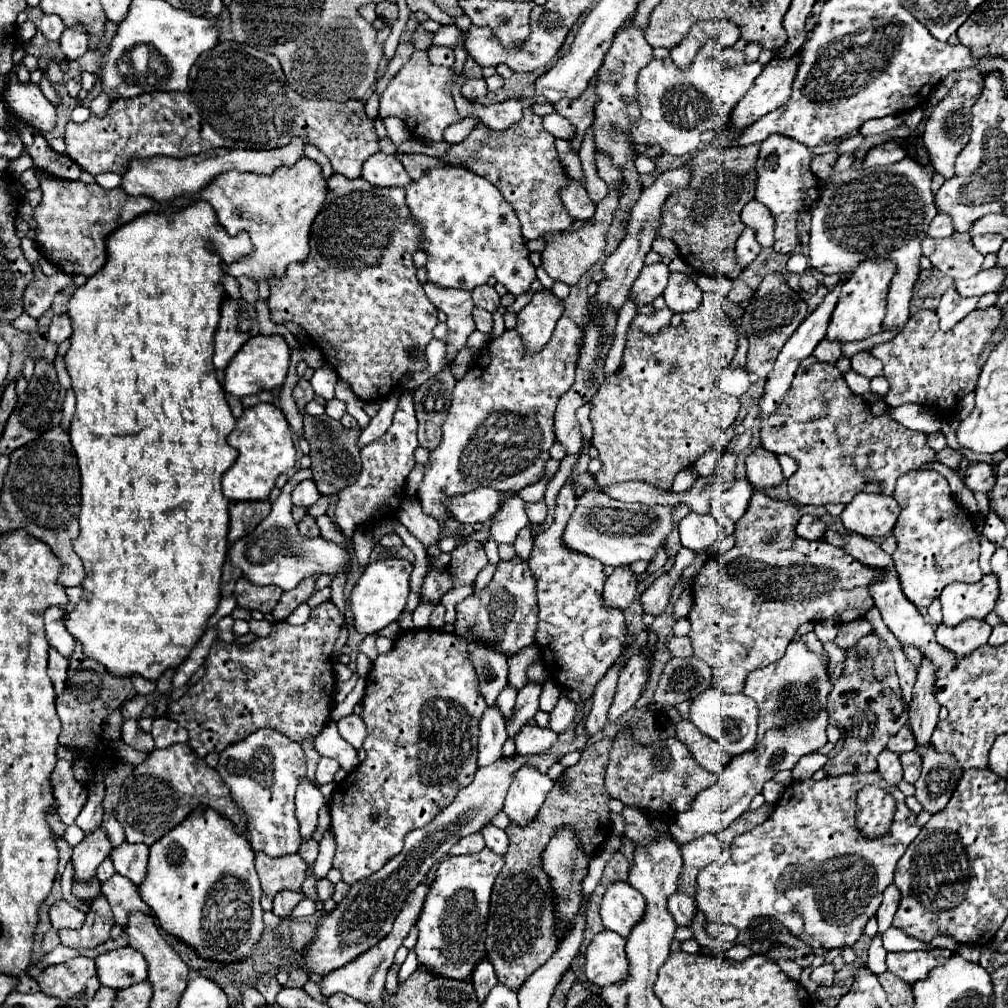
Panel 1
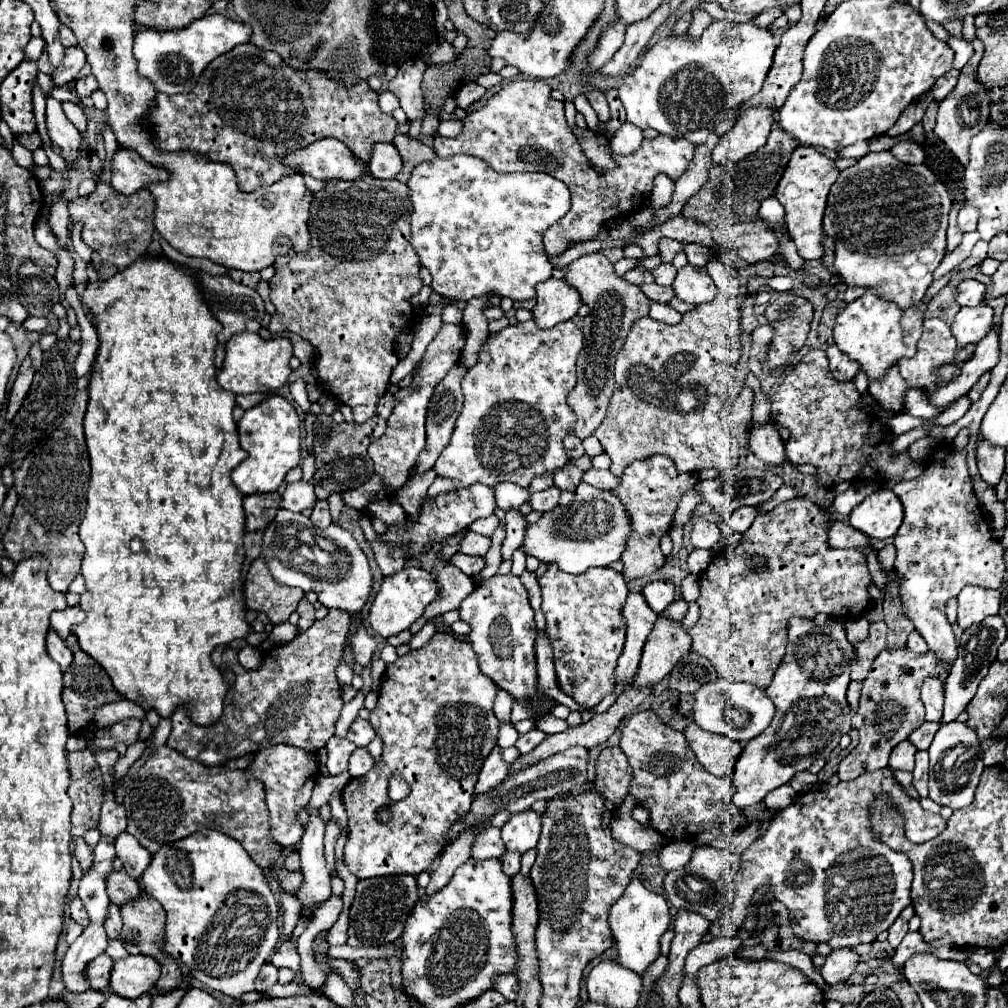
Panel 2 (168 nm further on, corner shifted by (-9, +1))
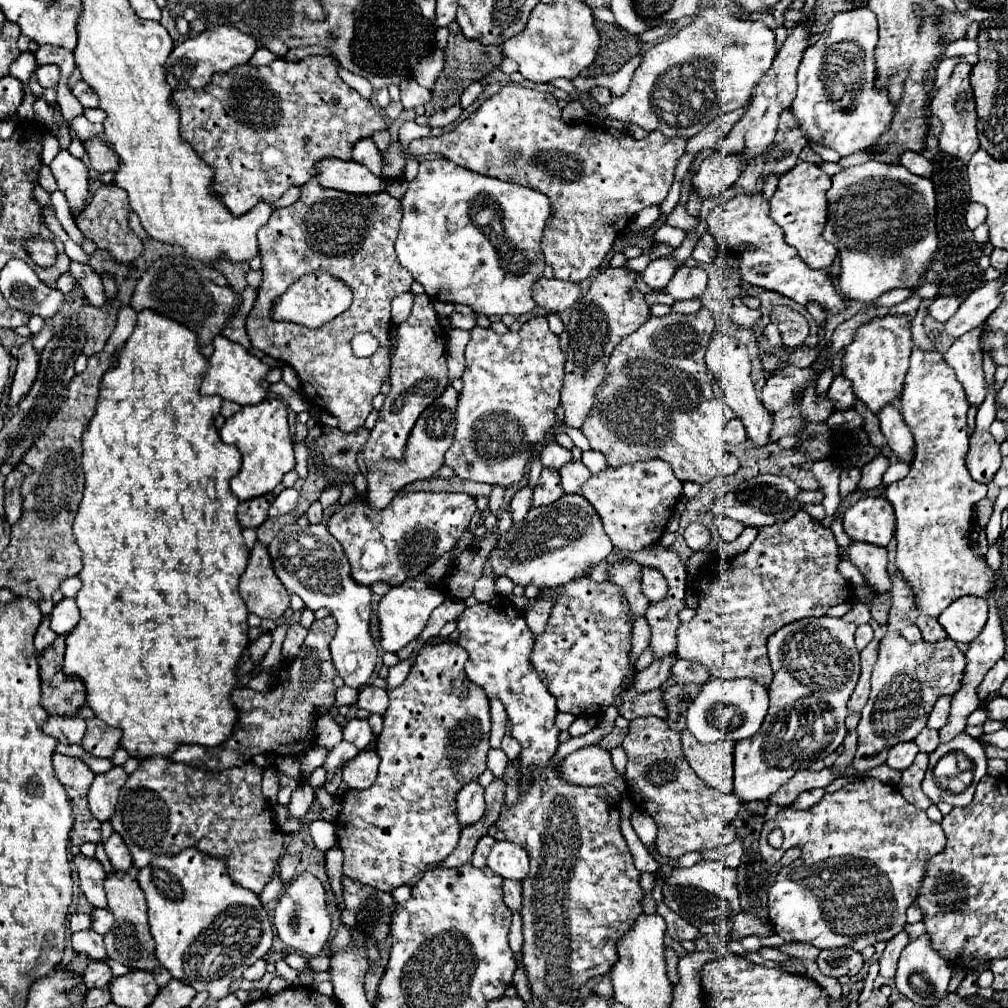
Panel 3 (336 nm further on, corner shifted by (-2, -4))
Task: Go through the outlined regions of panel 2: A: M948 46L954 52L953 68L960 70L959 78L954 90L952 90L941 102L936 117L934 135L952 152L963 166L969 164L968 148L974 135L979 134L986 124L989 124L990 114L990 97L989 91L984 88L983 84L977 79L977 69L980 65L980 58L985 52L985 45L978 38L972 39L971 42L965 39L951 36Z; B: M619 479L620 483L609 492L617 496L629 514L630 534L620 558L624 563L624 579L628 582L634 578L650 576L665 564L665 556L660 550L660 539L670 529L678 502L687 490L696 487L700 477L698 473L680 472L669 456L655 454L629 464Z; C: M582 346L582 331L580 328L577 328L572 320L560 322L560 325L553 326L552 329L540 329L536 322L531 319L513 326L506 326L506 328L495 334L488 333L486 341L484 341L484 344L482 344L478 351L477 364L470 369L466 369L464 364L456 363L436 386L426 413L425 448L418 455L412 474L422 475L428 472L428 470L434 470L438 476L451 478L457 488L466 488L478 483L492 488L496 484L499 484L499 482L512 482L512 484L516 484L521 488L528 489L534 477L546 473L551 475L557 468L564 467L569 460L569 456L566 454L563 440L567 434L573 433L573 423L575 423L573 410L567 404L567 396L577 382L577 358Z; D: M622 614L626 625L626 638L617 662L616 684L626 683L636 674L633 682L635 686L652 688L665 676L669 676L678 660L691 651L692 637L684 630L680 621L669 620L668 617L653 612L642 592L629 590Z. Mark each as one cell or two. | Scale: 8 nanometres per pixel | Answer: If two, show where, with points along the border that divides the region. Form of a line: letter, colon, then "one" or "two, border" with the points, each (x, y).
A: two, border (971, 42), (972, 54), (961, 68), (961, 71)
B: one
C: two, border (467, 369), (460, 380), (461, 410), (449, 441), (439, 453), (433, 469)
D: two, border (658, 615), (643, 643), (636, 673)

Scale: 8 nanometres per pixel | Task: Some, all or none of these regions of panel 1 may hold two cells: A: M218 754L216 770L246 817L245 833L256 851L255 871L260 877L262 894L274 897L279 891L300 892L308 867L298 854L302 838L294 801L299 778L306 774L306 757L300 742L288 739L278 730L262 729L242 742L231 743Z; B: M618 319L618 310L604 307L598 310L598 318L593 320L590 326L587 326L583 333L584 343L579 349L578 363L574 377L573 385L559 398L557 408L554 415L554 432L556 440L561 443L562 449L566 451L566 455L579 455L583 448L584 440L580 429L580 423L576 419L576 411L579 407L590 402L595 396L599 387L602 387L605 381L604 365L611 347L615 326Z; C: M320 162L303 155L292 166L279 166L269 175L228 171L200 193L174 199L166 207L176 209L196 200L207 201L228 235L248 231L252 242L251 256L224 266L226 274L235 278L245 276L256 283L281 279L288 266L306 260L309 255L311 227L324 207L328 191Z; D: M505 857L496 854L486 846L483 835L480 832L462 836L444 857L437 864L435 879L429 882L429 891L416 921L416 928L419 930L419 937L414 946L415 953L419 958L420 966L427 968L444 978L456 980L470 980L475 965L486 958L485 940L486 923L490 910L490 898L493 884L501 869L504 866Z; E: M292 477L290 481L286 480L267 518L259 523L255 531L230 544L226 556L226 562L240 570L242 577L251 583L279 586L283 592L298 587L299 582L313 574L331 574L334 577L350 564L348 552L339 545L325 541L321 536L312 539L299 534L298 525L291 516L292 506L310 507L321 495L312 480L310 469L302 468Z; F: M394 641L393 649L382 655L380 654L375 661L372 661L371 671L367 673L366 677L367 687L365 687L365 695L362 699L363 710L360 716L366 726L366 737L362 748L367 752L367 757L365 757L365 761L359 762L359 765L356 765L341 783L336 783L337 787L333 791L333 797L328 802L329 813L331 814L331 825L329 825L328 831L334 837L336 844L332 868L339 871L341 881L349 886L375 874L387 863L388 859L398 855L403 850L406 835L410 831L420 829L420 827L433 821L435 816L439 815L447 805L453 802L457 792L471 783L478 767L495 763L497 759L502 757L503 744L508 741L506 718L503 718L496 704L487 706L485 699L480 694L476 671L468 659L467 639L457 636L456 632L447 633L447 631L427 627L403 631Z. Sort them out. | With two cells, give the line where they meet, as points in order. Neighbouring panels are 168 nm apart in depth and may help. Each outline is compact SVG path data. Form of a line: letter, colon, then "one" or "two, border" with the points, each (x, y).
A: two, border (256, 852), (261, 850), (272, 857), (291, 853), (297, 854)
B: one
C: one
D: two, border (486, 846), (474, 853), (449, 855)
E: two, border (311, 478), (301, 480), (292, 489), (290, 493), (292, 505)
F: two, border (488, 706), (482, 713), (478, 725), (478, 766)

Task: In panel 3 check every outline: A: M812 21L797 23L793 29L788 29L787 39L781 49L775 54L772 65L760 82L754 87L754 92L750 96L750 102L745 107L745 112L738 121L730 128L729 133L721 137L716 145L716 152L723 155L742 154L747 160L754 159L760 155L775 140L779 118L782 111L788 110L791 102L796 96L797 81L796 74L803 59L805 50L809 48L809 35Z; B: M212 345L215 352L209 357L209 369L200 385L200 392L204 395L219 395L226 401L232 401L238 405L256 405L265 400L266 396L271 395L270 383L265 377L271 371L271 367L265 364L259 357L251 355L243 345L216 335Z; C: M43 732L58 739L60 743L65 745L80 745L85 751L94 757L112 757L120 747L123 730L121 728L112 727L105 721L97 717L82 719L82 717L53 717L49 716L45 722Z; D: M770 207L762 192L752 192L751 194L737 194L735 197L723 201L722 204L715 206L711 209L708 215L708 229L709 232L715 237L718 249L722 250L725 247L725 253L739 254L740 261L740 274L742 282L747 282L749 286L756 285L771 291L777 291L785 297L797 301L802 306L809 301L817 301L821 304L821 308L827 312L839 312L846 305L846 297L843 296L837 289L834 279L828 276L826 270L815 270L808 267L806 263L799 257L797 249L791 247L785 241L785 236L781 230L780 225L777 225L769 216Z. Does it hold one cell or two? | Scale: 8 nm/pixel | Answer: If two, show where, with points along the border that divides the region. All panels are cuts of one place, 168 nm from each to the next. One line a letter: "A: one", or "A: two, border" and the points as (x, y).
A: one
B: one
C: two, border (86, 720), (84, 733), (82, 745)
D: one

